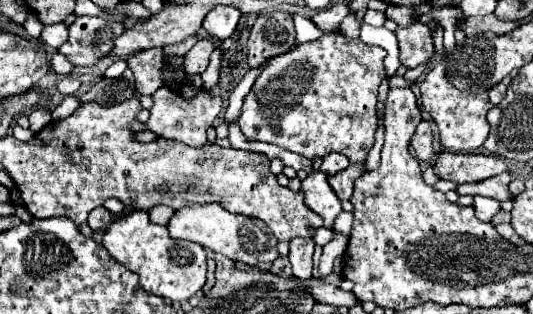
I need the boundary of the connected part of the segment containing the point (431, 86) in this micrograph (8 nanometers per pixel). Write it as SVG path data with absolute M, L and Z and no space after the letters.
M444 61L438 63L432 71L428 71L428 75L424 77L424 81L420 83L420 93L422 93L422 107L430 113L430 117L436 121L438 131L440 131L440 143L446 149L454 149L454 151L474 151L478 147L482 147L484 139L488 137L488 121L486 121L486 113L494 107L488 99L486 93L460 93L448 79L444 73Z

